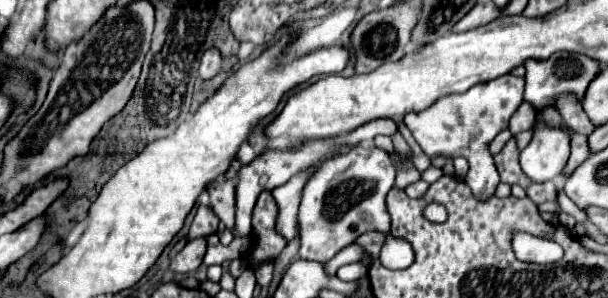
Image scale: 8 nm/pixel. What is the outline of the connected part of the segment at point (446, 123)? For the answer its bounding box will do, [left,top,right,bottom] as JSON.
[404,73,524,199]

